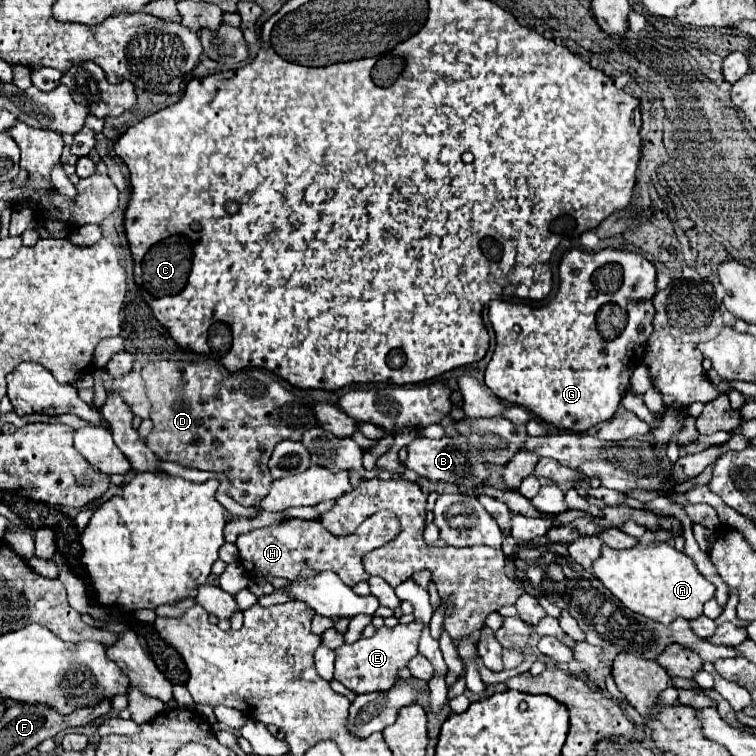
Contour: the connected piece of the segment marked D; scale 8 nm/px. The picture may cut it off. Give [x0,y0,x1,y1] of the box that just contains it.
[142,360,318,506]

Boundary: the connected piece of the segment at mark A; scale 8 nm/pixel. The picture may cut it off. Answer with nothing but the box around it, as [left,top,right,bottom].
[592,544,716,624]

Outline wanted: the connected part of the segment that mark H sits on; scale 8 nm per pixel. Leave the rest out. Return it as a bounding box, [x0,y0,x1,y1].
[236,510,400,586]

